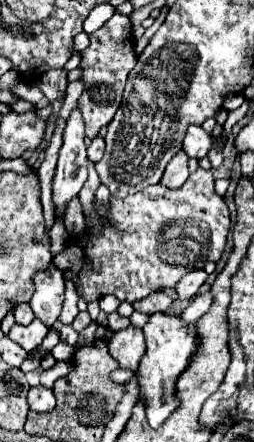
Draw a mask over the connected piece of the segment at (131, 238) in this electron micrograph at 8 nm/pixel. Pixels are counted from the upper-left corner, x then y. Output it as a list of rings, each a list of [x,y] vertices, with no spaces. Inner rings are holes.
[[[204,169],[190,173],[180,189],[168,189],[158,183],[126,199],[110,197],[108,207],[94,199],[94,209],[102,223],[100,231],[96,233],[92,229],[84,213],[84,235],[72,237],[68,247],[52,259],[56,269],[72,273],[78,297],[86,303],[108,293],[116,295],[120,301],[134,303],[164,287],[174,287],[184,273],[204,269],[208,261],[222,257],[230,229],[226,201],[214,191],[212,171]],[[74,247],[80,249],[76,259],[72,253]]]

